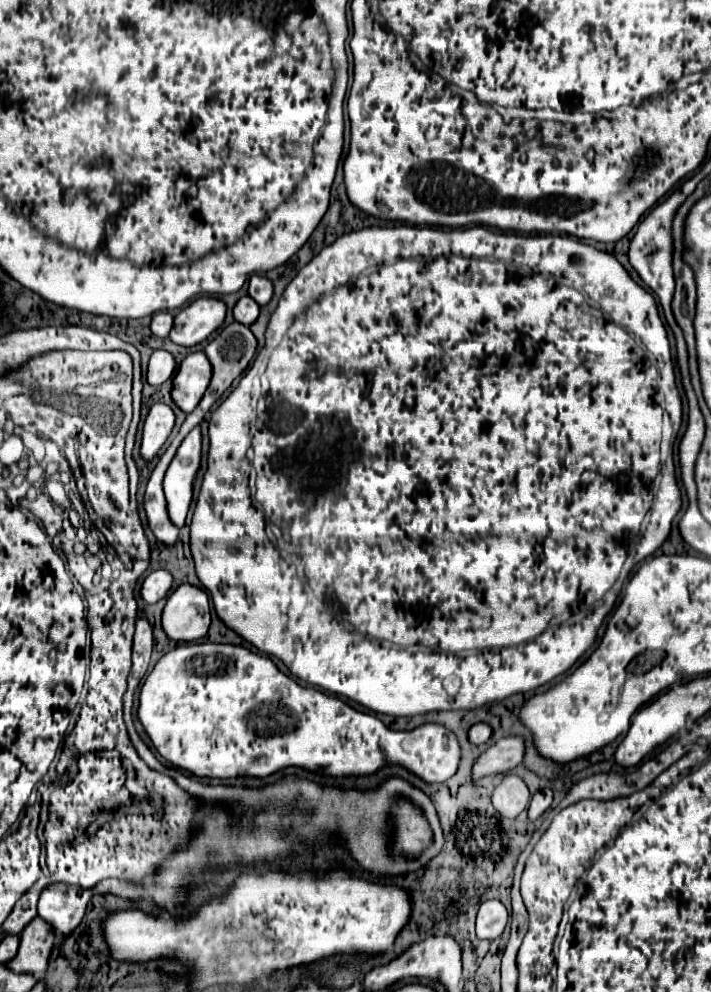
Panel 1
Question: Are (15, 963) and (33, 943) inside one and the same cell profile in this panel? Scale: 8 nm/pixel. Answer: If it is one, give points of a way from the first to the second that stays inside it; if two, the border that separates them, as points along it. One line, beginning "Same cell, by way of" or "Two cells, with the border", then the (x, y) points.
Same cell, by way of (26, 952)

